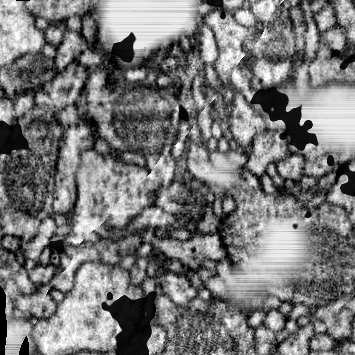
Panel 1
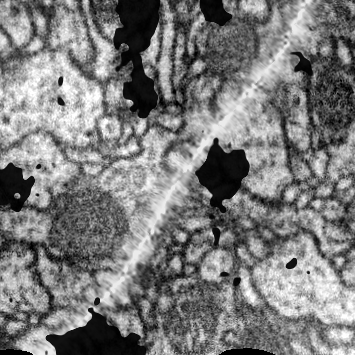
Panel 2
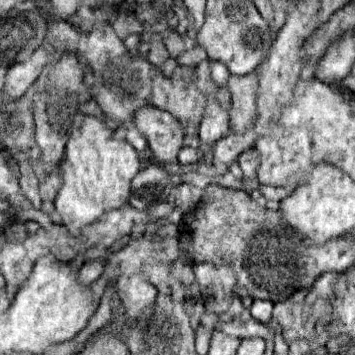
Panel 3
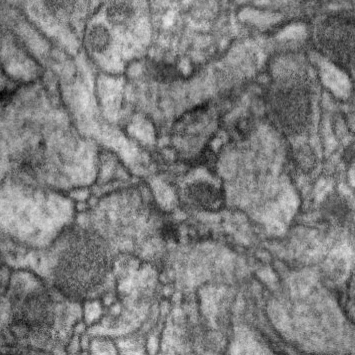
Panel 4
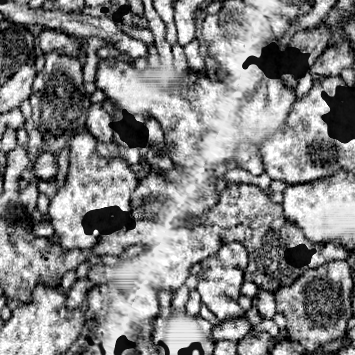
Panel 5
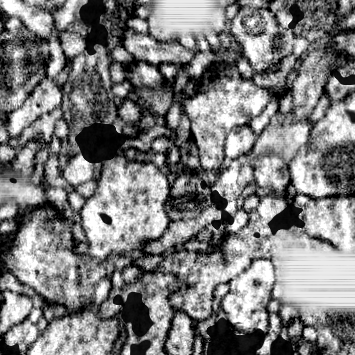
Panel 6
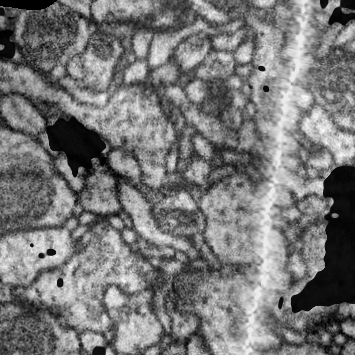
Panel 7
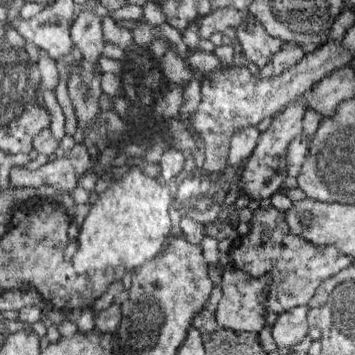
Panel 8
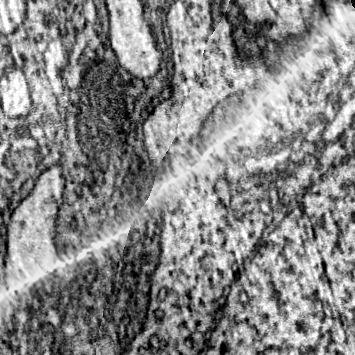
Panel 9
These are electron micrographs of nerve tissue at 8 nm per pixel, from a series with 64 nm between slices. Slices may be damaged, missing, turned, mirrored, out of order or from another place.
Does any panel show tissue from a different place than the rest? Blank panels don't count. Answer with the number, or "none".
9

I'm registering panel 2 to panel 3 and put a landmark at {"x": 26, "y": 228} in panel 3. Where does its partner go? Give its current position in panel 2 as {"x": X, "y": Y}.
{"x": 323, "y": 205}

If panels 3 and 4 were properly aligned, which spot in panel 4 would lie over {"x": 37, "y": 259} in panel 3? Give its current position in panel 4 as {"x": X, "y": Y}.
{"x": 317, "y": 259}

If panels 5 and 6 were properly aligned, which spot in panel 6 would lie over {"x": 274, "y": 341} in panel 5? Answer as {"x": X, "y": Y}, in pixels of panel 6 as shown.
{"x": 306, "y": 354}

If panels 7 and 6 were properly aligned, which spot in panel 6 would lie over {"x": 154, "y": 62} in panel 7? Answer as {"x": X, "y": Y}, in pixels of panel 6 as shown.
{"x": 204, "y": 44}

